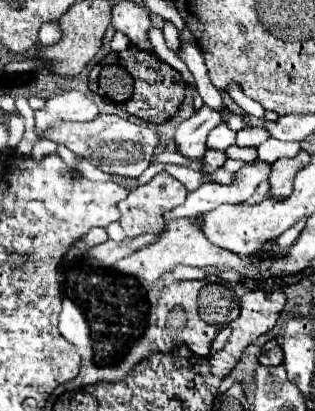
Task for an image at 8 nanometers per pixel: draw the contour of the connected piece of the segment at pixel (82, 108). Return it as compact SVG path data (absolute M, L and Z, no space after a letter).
M76 89L60 91L48 99L44 109L36 111L34 133L42 137L42 133L58 121L80 123L80 121L90 121L96 115L98 115L98 107L86 93L76 91Z

